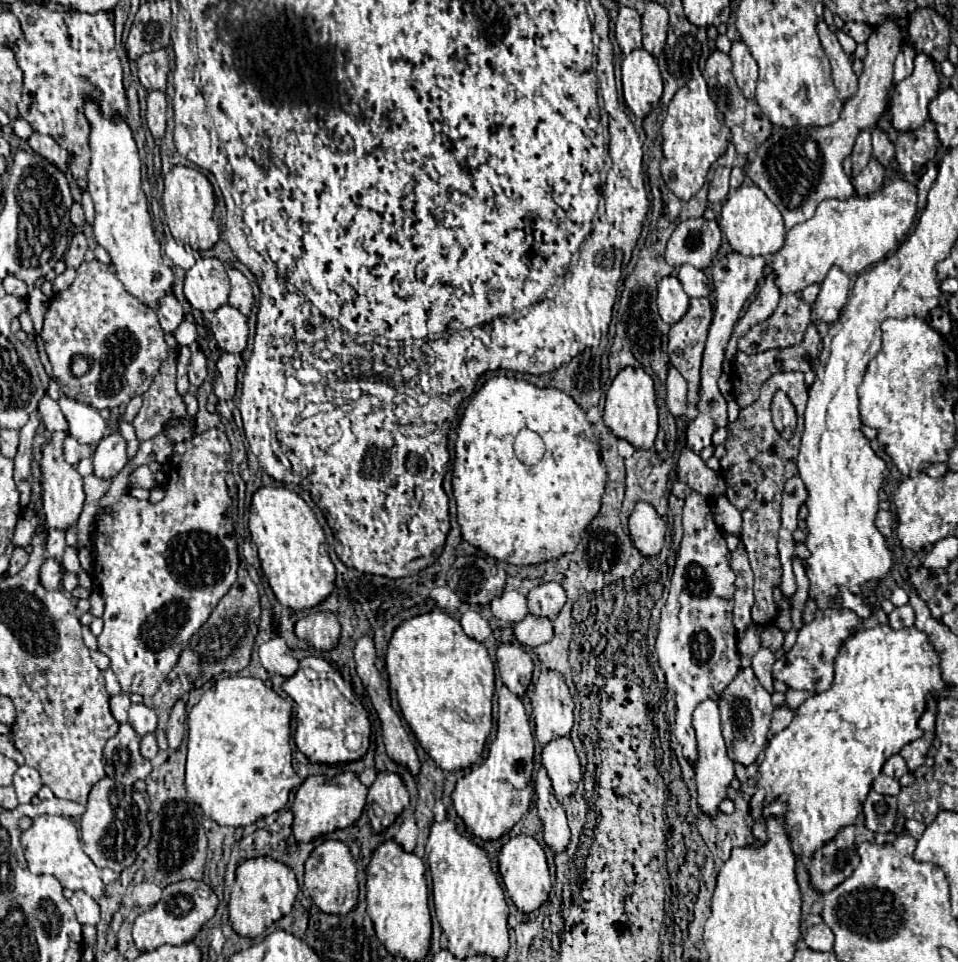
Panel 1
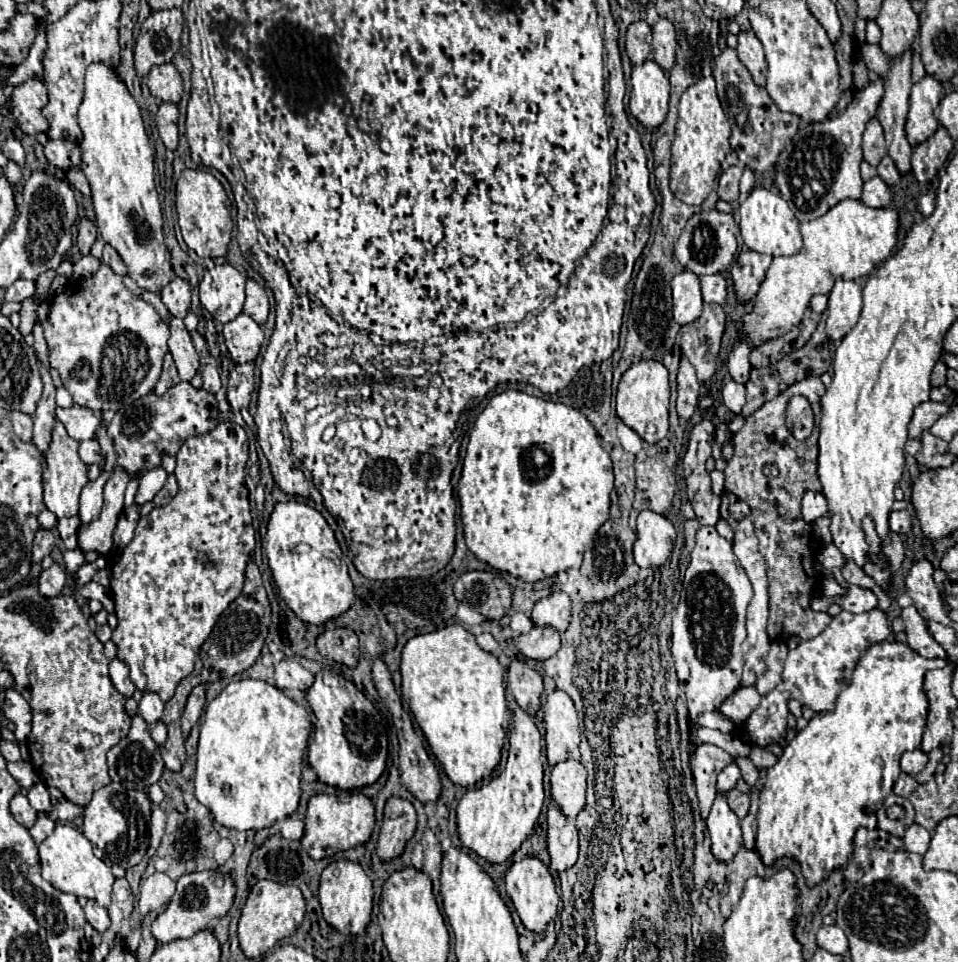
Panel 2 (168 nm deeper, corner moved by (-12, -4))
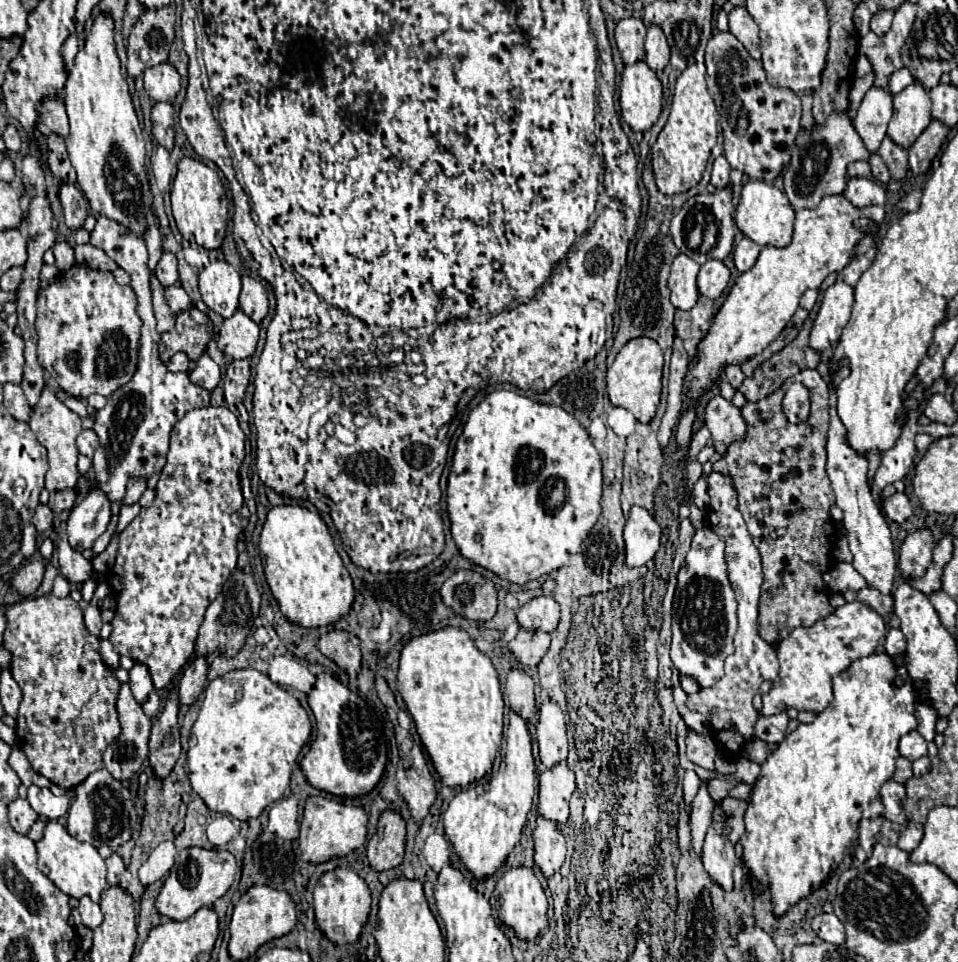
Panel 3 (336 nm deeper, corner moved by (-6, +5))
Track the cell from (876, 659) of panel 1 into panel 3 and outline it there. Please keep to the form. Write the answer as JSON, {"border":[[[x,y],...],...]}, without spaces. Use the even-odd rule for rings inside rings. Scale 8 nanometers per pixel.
{"border":[[[871,654],[871,656],[865,656],[857,662],[853,662],[845,672],[841,672],[837,678],[833,678],[833,702],[829,704],[829,710],[825,714],[817,714],[815,720],[811,724],[799,724],[799,728],[791,734],[785,736],[785,740],[779,744],[779,748],[767,758],[767,762],[761,766],[761,776],[759,780],[753,784],[753,792],[751,792],[751,800],[749,800],[749,806],[747,806],[747,812],[745,812],[745,834],[741,836],[741,846],[743,846],[743,856],[741,856],[741,864],[743,868],[749,872],[749,876],[753,876],[755,882],[767,886],[769,894],[771,894],[771,904],[773,904],[773,914],[779,914],[779,918],[791,910],[791,906],[795,906],[799,900],[807,898],[807,894],[811,894],[813,890],[817,890],[827,878],[829,874],[833,872],[833,868],[845,858],[845,854],[849,854],[855,844],[857,844],[857,824],[861,818],[875,818],[875,816],[881,816],[883,812],[883,802],[879,798],[879,788],[893,778],[893,772],[895,772],[895,762],[899,758],[899,750],[897,750],[897,744],[899,744],[899,738],[911,730],[917,728],[917,718],[915,718],[915,692],[911,690],[913,686],[905,684],[901,688],[895,686],[895,676],[901,674],[901,676],[907,676],[907,668],[901,666],[901,668],[895,668],[895,662],[891,662],[891,658],[887,654]]]}

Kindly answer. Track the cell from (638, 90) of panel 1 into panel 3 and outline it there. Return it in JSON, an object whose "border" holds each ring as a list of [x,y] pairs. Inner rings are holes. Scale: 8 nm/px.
{"border":[[[645,64],[625,66],[619,88],[621,118],[635,130],[649,130],[661,114],[661,80]]]}

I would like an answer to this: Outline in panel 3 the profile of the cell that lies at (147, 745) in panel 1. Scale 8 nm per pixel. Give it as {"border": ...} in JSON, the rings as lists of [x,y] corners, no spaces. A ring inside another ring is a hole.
{"border":[[[153,690],[153,692],[147,696],[147,700],[143,702],[143,712],[145,712],[149,718],[153,718],[153,716],[159,714],[159,708],[161,708],[159,690]]]}

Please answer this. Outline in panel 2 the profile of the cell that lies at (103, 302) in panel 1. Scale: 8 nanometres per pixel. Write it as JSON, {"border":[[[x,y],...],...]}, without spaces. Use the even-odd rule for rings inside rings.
{"border":[[[101,263],[93,277],[69,283],[63,293],[55,295],[49,315],[43,321],[43,331],[49,345],[51,367],[59,371],[63,387],[71,393],[73,401],[91,411],[119,411],[123,405],[153,393],[161,375],[161,359],[169,351],[169,325],[163,323],[159,313],[143,301],[141,295],[127,291],[121,275],[105,263]]]}

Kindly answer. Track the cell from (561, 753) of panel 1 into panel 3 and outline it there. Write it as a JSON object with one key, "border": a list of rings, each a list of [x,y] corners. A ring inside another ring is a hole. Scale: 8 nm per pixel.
{"border":[[[565,762],[539,776],[539,816],[563,826],[569,818],[569,798],[575,792],[575,774]]]}

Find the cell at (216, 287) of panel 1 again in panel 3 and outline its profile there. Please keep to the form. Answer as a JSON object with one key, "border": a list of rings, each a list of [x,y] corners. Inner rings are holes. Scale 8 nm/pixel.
{"border":[[[213,260],[199,274],[199,290],[203,302],[223,318],[231,318],[239,308],[239,292],[241,292],[241,276],[239,272],[223,262]]]}

